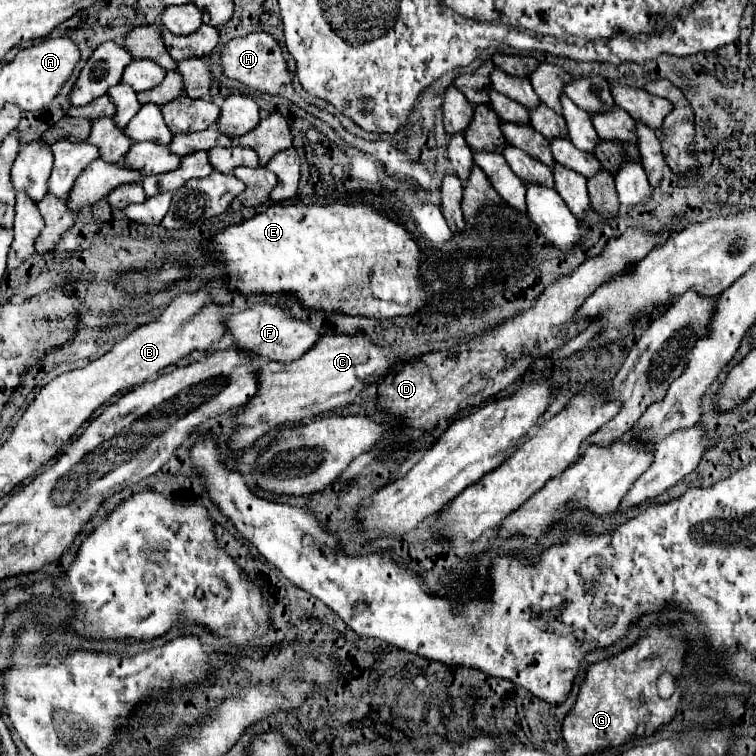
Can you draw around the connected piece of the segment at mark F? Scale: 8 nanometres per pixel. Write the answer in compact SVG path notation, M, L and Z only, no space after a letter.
M254 304L238 314L230 314L228 330L234 334L234 346L256 350L260 356L280 362L292 362L304 356L322 336L308 320L292 316L292 312L280 304Z

